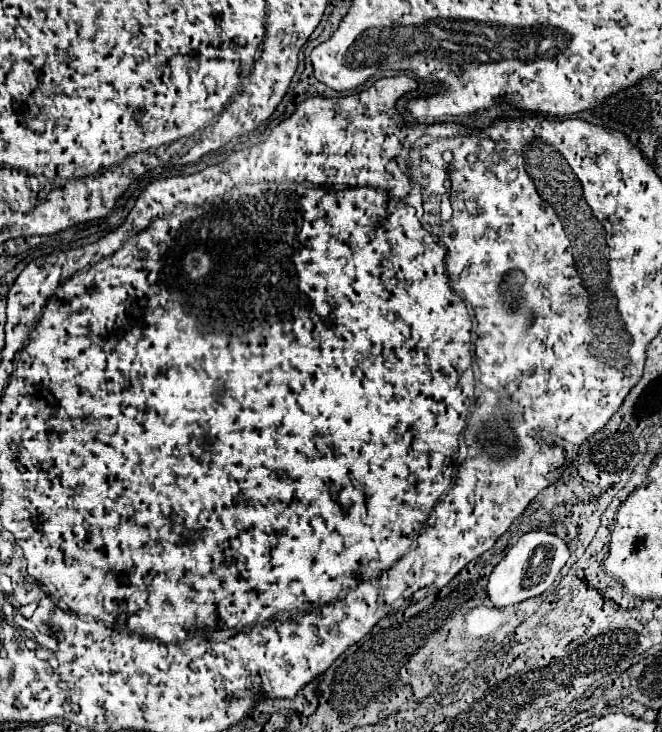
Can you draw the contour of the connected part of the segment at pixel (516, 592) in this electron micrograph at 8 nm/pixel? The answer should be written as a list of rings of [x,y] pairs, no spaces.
[[[527,532],[519,538],[519,542],[507,552],[507,556],[495,566],[495,570],[489,576],[487,594],[493,606],[503,608],[517,602],[523,602],[533,596],[541,596],[555,580],[555,576],[561,572],[569,558],[567,544],[549,534],[549,532]]]

